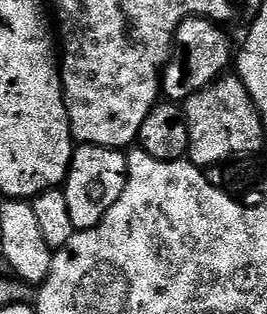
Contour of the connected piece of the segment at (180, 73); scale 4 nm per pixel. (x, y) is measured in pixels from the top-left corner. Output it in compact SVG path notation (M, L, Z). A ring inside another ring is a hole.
M198 17L185 19L177 30L177 42L173 44L173 54L169 57L161 73L163 95L169 101L184 101L199 93L204 87L210 87L230 70L234 58L234 48L229 48L229 39L222 28L212 19Z

